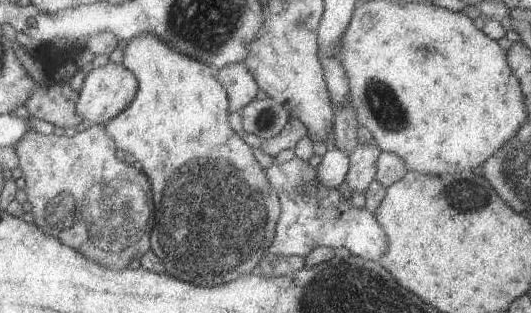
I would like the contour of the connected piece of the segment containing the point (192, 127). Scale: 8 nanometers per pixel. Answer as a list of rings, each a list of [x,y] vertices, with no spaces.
[[[145,32],[137,38],[127,43],[124,49],[124,59],[122,64],[131,70],[139,82],[139,94],[133,100],[130,108],[123,110],[120,116],[111,120],[105,126],[107,134],[115,140],[116,146],[125,154],[130,153],[137,161],[142,164],[143,170],[149,178],[151,178],[151,185],[153,192],[155,192],[156,205],[156,226],[157,232],[152,236],[152,251],[159,256],[159,259],[165,264],[166,272],[199,284],[199,286],[217,286],[217,284],[227,284],[233,282],[245,274],[252,274],[257,271],[260,260],[263,257],[263,252],[267,251],[271,240],[274,240],[275,222],[279,219],[279,201],[278,196],[271,188],[270,182],[267,180],[266,174],[259,166],[259,160],[255,156],[254,148],[251,148],[242,136],[239,136],[231,126],[229,126],[230,115],[230,96],[223,86],[222,82],[218,80],[215,68],[209,64],[205,64],[203,60],[191,58],[179,50],[175,50],[175,46],[171,48],[165,40],[161,40],[157,34]]]

